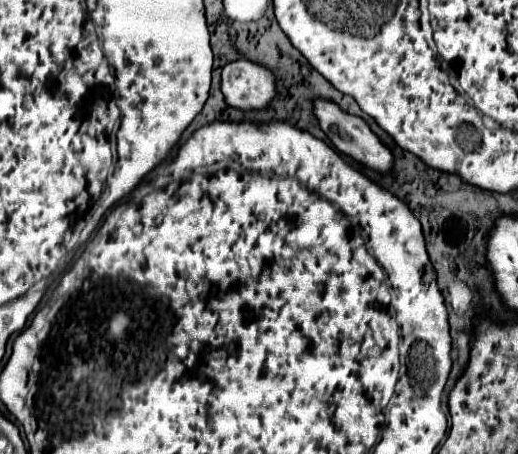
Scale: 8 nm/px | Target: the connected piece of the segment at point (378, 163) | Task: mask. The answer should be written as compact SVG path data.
M316 99L316 101L314 101L314 115L316 115L318 121L320 121L320 129L328 135L328 139L332 141L332 145L334 145L338 151L350 155L352 159L368 165L368 167L374 169L374 171L382 171L382 173L384 173L384 171L390 171L390 167L392 167L392 161L390 161L390 159L392 159L392 153L390 153L390 151L380 143L380 139L370 131L370 127L366 125L364 119L342 111L336 103L330 103L328 99Z

